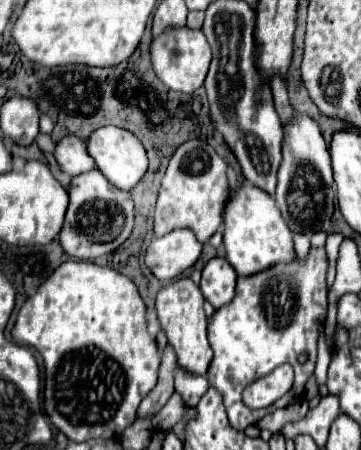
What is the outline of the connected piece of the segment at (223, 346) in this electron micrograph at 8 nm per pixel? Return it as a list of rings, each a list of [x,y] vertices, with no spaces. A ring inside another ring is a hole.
[[[311,249],[305,263],[295,259],[291,265],[275,267],[263,275],[253,275],[249,279],[239,277],[233,301],[219,307],[209,319],[209,343],[215,355],[207,369],[207,381],[221,393],[231,427],[243,431],[247,425],[255,425],[275,409],[301,401],[305,383],[315,369],[319,319],[327,313],[325,273],[325,249]],[[303,353],[307,355],[307,361],[299,363],[299,355]],[[283,363],[291,363],[295,369],[293,389],[265,409],[249,409],[241,399],[243,389]]]

